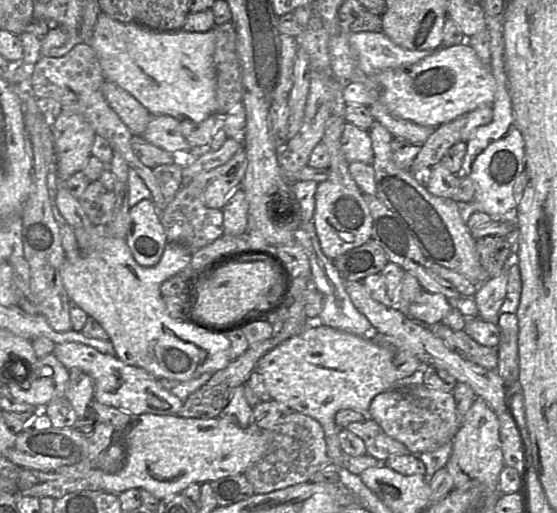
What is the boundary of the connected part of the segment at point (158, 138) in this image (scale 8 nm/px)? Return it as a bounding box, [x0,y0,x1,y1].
[141,115,193,153]

